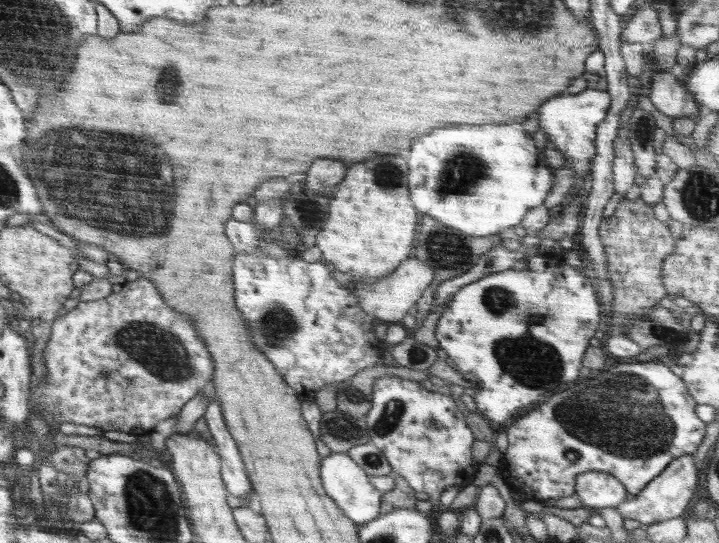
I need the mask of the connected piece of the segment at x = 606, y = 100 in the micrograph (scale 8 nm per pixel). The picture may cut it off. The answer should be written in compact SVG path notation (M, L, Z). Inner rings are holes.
M587 88L576 94L556 96L544 104L538 112L539 129L544 130L547 141L552 141L559 152L564 153L565 162L575 169L577 176L583 177L591 170L595 156L594 132L607 116L611 108L611 93L607 89Z

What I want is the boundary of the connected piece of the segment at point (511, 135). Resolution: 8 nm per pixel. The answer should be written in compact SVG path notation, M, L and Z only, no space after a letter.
M522 122L502 124L502 126L484 124L484 126L476 126L476 128L472 128L470 124L458 124L458 126L438 128L436 132L430 132L428 136L420 136L420 140L416 140L416 144L412 144L412 148L410 148L410 152L408 152L408 168L410 168L408 188L412 188L412 200L416 200L416 208L420 208L420 212L424 212L425 216L432 216L432 218L440 220L442 224L446 224L446 226L450 226L450 228L462 230L462 232L468 234L468 236L480 237L498 235L504 229L521 224L527 213L532 208L540 207L540 204L548 197L555 180L554 168L548 164L543 150L536 148L533 134L524 130L524 124L522 124Z

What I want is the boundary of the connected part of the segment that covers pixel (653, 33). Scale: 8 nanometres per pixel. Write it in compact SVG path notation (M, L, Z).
M650 4L636 6L634 16L623 27L620 40L649 45L663 36L658 14Z

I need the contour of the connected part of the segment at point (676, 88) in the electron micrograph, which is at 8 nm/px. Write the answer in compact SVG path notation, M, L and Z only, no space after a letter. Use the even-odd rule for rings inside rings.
M656 72L650 82L650 102L670 118L702 118L701 110L675 73Z

